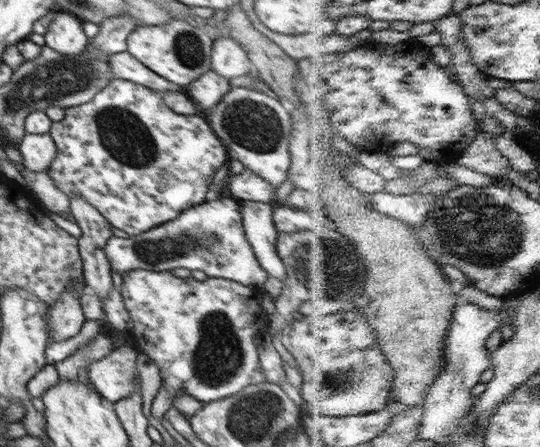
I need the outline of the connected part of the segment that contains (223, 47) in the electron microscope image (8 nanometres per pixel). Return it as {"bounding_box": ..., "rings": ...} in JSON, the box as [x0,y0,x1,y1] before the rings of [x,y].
{"bounding_box":[211,35,254,79],"rings":[[[226,35],[213,41],[211,69],[228,79],[254,72],[246,49]]]}

